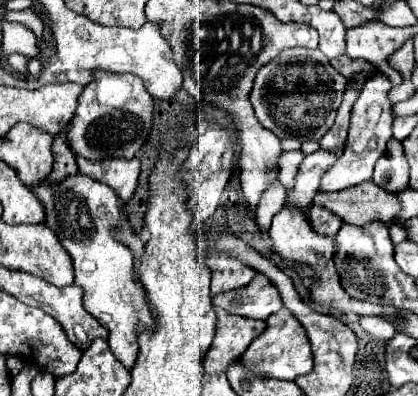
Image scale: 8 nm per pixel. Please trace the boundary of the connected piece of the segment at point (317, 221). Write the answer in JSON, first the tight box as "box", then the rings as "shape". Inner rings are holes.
{"box":[308,206,342,236],"shape":[[[312,206],[308,216],[312,220],[312,228],[316,228],[316,232],[322,232],[326,236],[336,236],[336,232],[342,226],[342,218],[324,206]]]}

